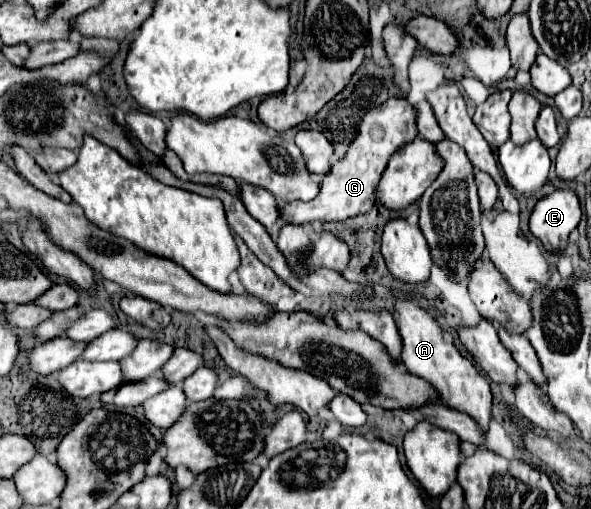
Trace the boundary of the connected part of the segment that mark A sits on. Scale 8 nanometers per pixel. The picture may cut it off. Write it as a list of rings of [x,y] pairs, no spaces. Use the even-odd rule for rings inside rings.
[[[404,298],[396,300],[394,304],[394,320],[402,336],[402,362],[406,364],[408,372],[430,382],[438,390],[440,400],[444,404],[470,414],[478,422],[478,426],[482,426],[482,430],[488,430],[490,406],[492,406],[490,384],[474,368],[474,364],[460,354],[454,342],[444,340],[444,332],[436,322],[436,318],[428,310],[420,308],[416,300]]]

